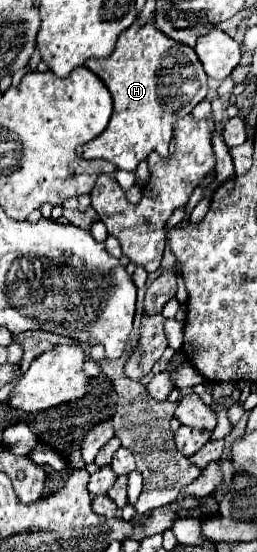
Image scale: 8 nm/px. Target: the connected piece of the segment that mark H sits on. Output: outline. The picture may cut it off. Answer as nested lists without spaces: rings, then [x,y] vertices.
[[[136,21],[130,29],[126,29],[126,33],[122,33],[118,37],[116,49],[110,57],[88,59],[84,65],[90,71],[94,71],[108,87],[108,91],[114,99],[114,113],[112,113],[112,119],[110,119],[106,131],[102,135],[98,135],[96,139],[78,147],[76,153],[82,159],[106,159],[106,161],[114,163],[116,169],[122,169],[122,171],[136,171],[138,163],[154,151],[160,157],[168,157],[168,145],[172,139],[174,123],[178,121],[178,117],[188,115],[208,93],[208,85],[206,85],[208,77],[206,77],[194,49],[186,47],[182,43],[174,43],[170,37],[162,35],[154,27],[154,21],[148,21],[148,25],[144,25],[144,27],[140,27]]]

